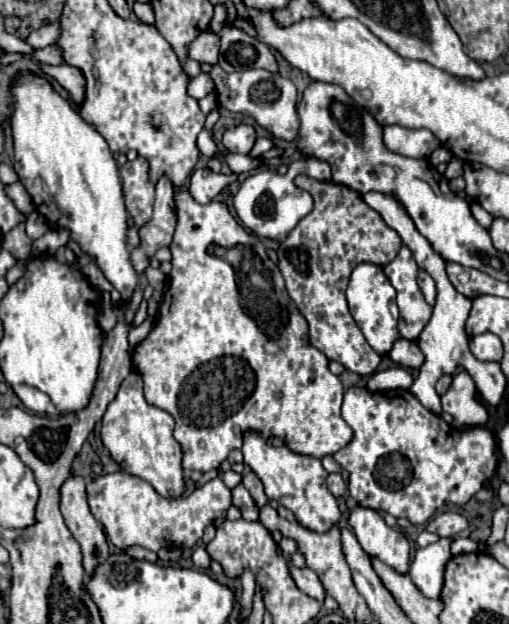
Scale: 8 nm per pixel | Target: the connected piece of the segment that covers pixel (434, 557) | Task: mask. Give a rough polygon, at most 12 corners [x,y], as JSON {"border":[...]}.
{"border":[[452,538],[418,548],[410,578],[428,598],[440,598]]}

